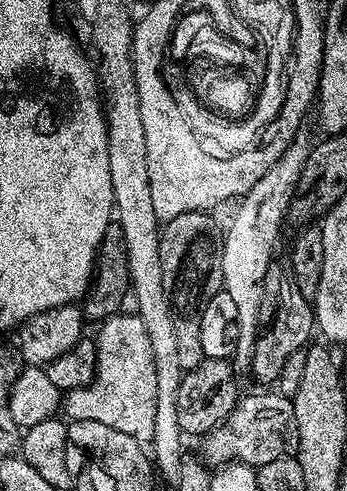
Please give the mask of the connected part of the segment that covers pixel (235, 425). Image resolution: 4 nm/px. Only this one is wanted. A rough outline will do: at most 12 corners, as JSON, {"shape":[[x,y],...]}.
{"shape":[[242,396],[207,434],[206,466],[260,467],[297,448],[290,398]]}

